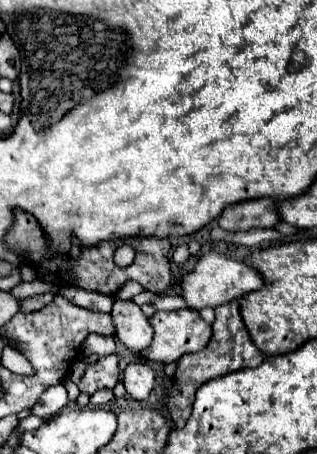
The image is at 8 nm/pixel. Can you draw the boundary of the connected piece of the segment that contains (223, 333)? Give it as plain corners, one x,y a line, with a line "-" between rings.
231,300
229,304
221,304
215,308
215,322
213,322
213,336
209,340
209,344
201,350
201,352
193,352
193,354
185,354
179,364
177,364
177,372
175,372
175,380
179,382
179,392
173,394
171,400
167,400
171,418
175,422
175,428
183,428
189,414
191,414
191,406
195,400
195,392
197,388
201,388
205,382
229,374
233,370
241,370
241,368
255,368
265,360
265,354
259,352
259,348
253,344
241,312
239,312
239,302

